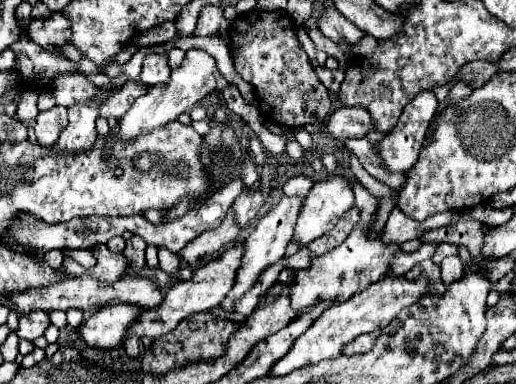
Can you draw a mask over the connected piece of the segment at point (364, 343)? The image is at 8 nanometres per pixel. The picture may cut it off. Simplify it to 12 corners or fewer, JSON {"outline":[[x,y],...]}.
{"outline":[[375,332],[371,338],[367,334],[357,336],[343,354],[353,356],[367,352],[375,346],[375,340],[381,332]]}

